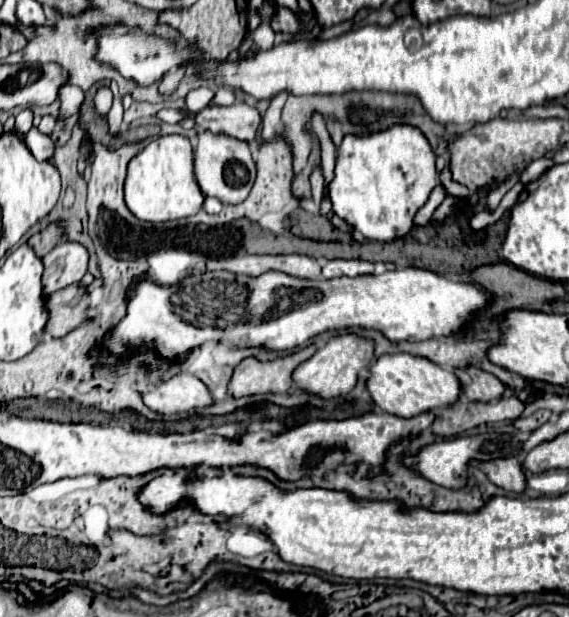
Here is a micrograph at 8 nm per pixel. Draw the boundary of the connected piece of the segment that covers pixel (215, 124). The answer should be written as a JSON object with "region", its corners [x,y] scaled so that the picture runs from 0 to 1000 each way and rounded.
{"region":[[[431,165],[406,172],[360,172],[343,188],[343,207],[367,211],[378,217],[413,220],[420,227],[441,230],[452,224],[455,207],[455,182]]]}

